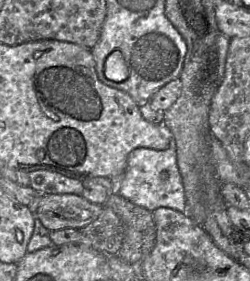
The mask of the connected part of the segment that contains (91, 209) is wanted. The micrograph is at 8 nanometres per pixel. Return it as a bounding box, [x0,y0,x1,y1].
[27,194,103,231]

